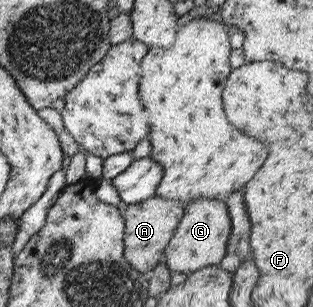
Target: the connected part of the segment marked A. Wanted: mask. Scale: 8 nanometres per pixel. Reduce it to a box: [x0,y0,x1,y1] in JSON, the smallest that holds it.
[121,195,185,275]

